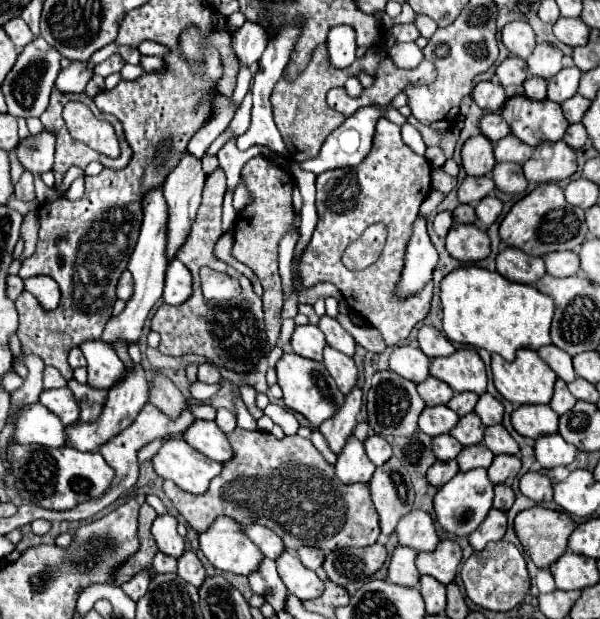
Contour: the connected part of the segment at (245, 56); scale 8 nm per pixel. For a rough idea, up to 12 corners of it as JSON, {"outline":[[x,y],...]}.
{"outline":[[246,20],[232,44],[240,64],[258,62],[268,28]]}

